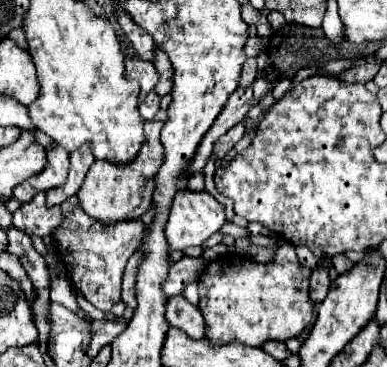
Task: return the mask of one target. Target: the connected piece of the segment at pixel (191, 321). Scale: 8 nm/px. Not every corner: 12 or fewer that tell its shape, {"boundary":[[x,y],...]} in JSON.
{"boundary":[[183,295],[167,301],[171,327],[205,335],[203,313]]}

